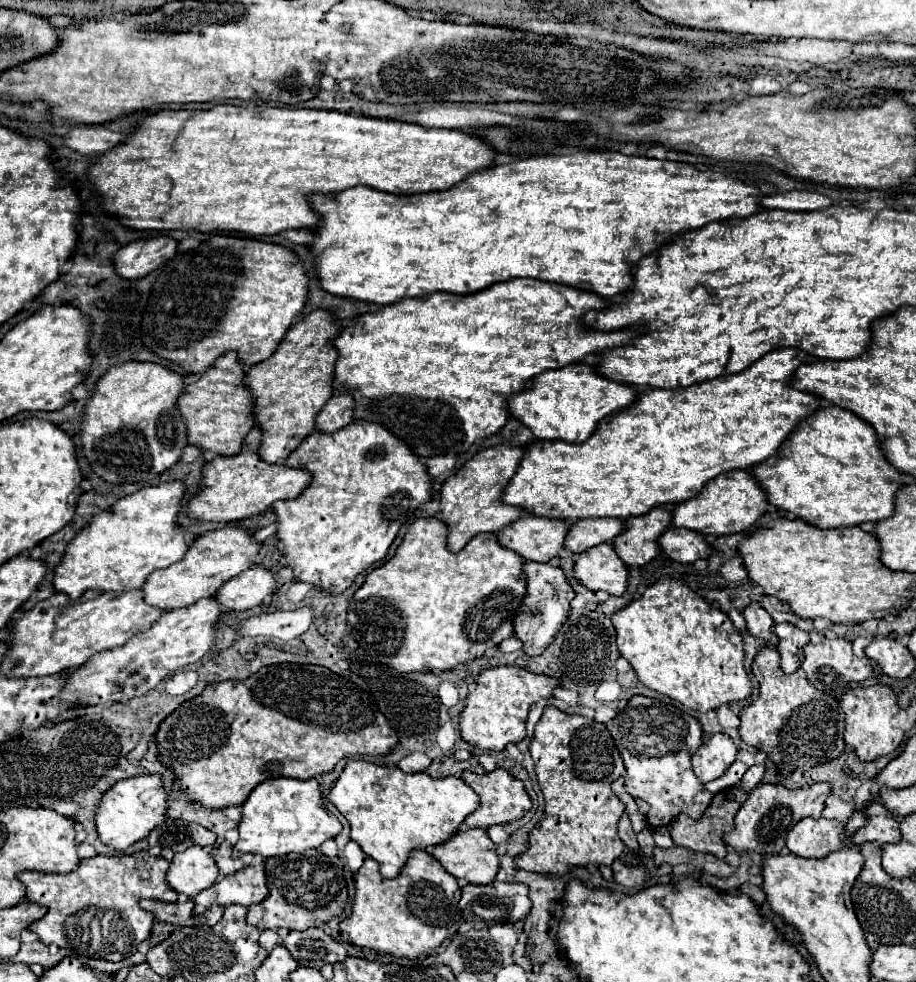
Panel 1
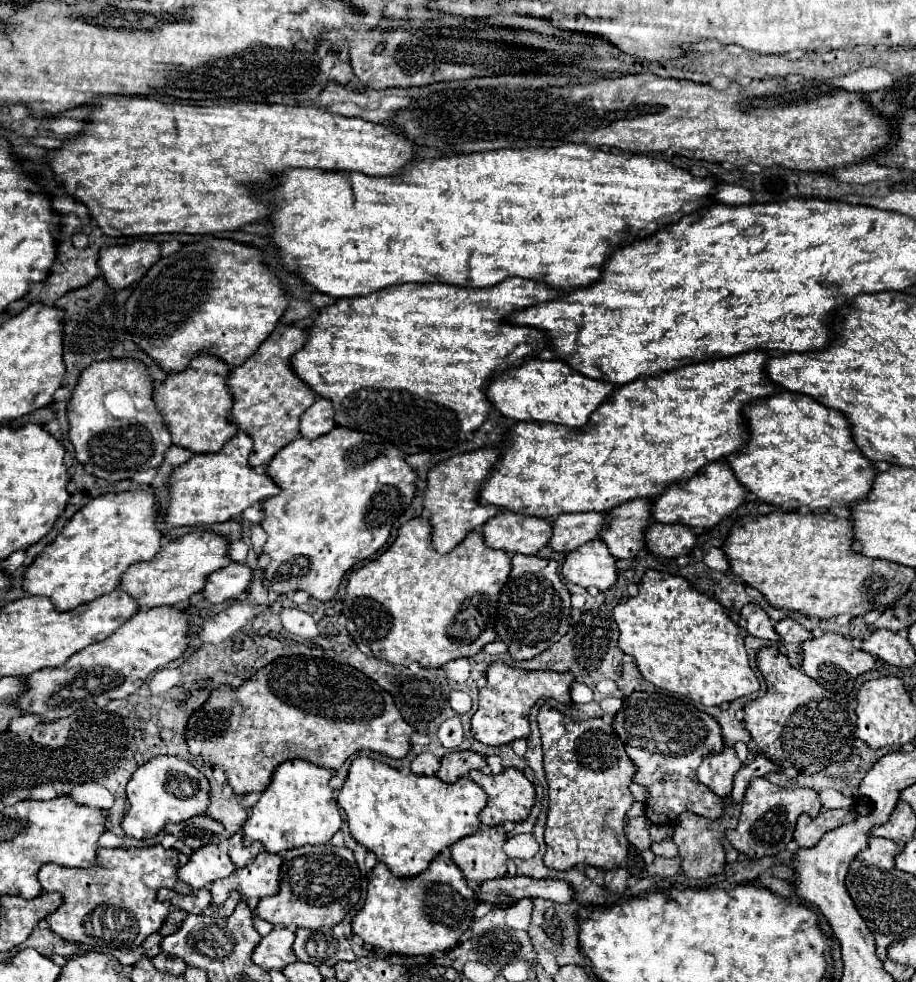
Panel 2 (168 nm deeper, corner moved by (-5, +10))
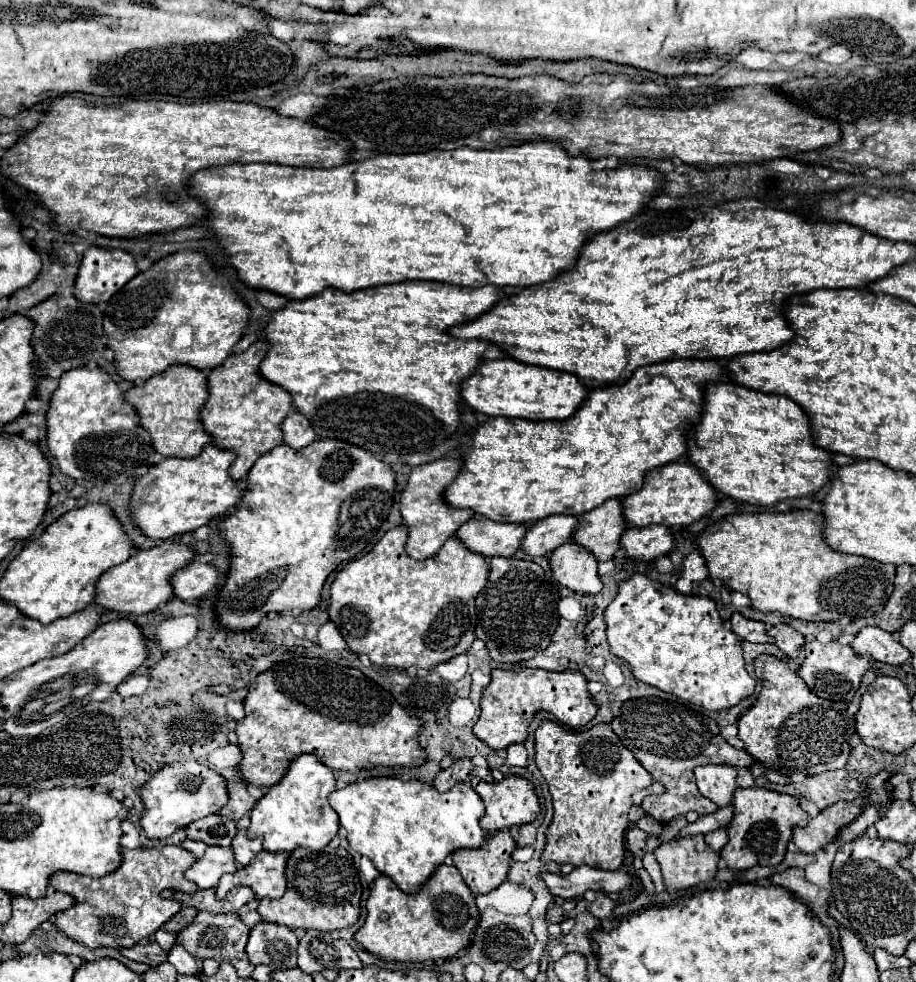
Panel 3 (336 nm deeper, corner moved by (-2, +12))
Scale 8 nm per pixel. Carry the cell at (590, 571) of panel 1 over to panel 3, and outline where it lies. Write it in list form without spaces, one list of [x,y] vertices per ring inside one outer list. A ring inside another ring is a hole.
[[[568,541],[550,555],[550,565],[554,577],[568,589],[588,595],[602,591],[598,559],[588,549],[580,549],[580,545]]]

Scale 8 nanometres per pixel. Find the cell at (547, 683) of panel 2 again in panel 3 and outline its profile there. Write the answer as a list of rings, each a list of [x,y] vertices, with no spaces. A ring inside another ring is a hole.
[[[492,669],[490,685],[482,693],[480,717],[474,723],[474,735],[492,749],[506,749],[510,743],[522,743],[536,711],[550,711],[570,727],[582,727],[596,715],[596,703],[586,691],[586,677],[578,671],[552,673],[544,669]]]

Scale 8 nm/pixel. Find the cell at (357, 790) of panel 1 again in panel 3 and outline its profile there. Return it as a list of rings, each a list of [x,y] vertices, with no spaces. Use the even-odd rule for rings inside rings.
[[[368,777],[332,791],[330,805],[340,815],[340,825],[348,831],[350,847],[360,855],[366,855],[374,867],[388,875],[404,893],[416,893],[452,851],[464,847],[476,849],[486,841],[486,833],[478,825],[484,815],[484,803],[480,803],[480,795],[476,795],[468,783],[456,783],[450,791],[440,793],[434,785],[416,779],[402,781],[398,777]]]

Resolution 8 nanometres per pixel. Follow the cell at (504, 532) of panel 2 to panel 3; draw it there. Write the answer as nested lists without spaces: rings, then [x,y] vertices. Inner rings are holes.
[[[474,517],[468,523],[464,523],[458,529],[456,535],[460,539],[464,539],[464,545],[470,551],[482,553],[484,557],[496,557],[496,555],[500,555],[500,557],[512,557],[520,549],[520,543],[522,543],[526,531],[528,531],[528,527],[520,525],[520,523],[498,523],[498,521],[490,521],[486,517]]]

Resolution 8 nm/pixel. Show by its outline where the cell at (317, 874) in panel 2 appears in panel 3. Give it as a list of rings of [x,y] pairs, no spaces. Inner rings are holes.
[[[324,847],[322,851],[310,851],[310,849],[292,851],[286,863],[286,881],[288,889],[280,899],[268,899],[268,897],[260,899],[258,913],[262,915],[262,921],[280,923],[290,929],[318,929],[318,931],[344,929],[358,921],[362,885],[352,855],[346,849]]]

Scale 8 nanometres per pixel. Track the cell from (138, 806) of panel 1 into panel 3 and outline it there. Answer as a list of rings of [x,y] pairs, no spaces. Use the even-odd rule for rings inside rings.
[[[176,761],[164,765],[142,785],[140,799],[144,803],[140,827],[146,831],[146,837],[166,839],[176,829],[186,827],[200,817],[218,813],[228,801],[226,779],[206,765],[200,765],[198,761]]]

